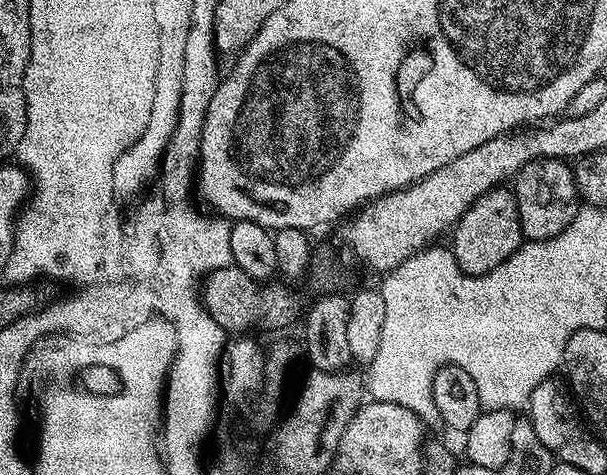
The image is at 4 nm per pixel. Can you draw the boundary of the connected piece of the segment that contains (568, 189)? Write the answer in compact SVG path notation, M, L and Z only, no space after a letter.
M534 158L524 168L520 168L512 182L512 193L518 202L518 215L523 239L543 242L546 238L555 238L574 223L580 209L578 185L574 183L574 171L569 161L561 158Z

